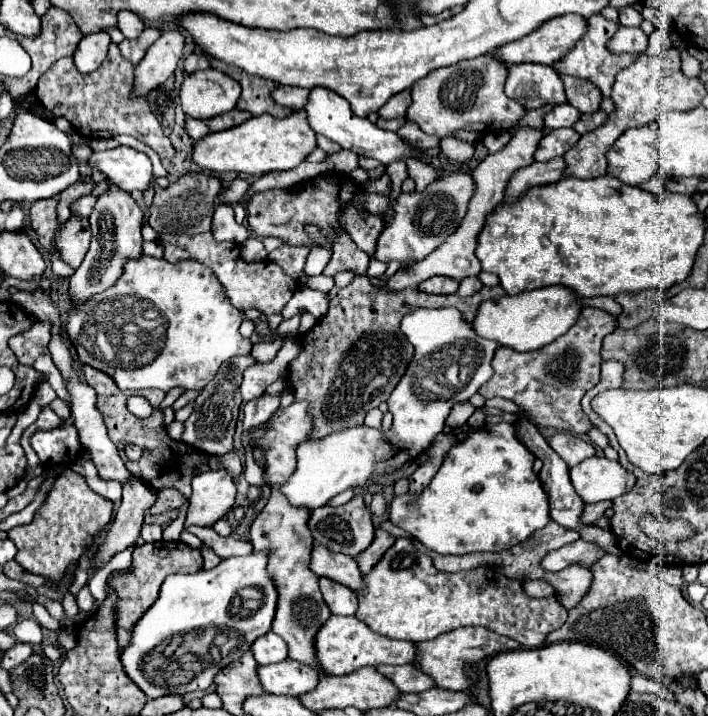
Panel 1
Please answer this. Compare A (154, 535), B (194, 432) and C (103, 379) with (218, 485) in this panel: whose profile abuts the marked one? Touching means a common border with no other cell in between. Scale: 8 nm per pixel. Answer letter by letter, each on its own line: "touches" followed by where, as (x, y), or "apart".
A: apart
B: apart
C: touches (204, 471)

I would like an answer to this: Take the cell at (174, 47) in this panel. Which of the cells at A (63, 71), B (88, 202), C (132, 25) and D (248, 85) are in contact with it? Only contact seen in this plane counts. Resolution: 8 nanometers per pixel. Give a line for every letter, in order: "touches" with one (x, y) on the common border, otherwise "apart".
A: touches (132, 87)
B: apart
C: apart
D: apart

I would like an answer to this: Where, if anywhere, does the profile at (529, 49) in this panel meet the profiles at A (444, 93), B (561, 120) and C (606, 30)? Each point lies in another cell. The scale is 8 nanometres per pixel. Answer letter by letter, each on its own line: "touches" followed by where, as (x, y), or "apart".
A: touches (500, 60)
B: apart
C: touches (573, 44)

